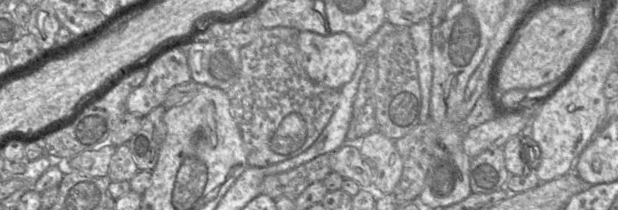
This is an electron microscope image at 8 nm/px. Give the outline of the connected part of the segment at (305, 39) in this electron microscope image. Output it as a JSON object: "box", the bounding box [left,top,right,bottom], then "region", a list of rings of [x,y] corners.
{"box":[298,31,360,90],"region":[[[303,31],[299,33],[298,46],[302,55],[302,66],[309,78],[319,85],[333,89],[340,90],[352,79],[360,60],[360,48],[343,32],[320,35],[312,31]]]}

